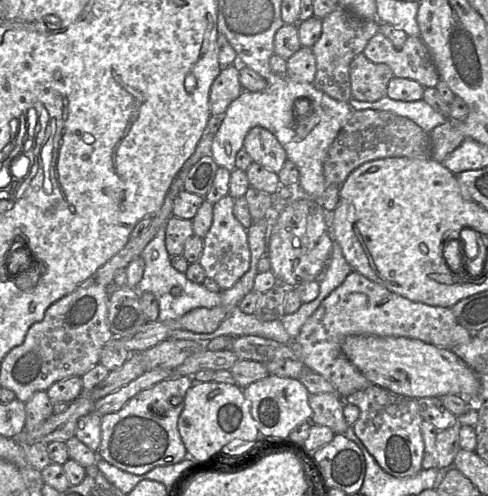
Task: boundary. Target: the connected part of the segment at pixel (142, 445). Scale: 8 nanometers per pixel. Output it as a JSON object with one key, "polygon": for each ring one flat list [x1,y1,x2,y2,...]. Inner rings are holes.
{"polygon":[[173,376,141,391,131,398,119,411,102,416,101,442,98,457,118,469,134,475,146,474,159,466,169,466,187,457,187,450,181,439,177,423,184,408,187,390,193,385,191,376]]}

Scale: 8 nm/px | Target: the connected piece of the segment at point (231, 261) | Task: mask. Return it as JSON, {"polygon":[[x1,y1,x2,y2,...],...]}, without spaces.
{"polygon":[[226,195,213,204,213,221,203,238,203,251,199,259,206,277,215,280,222,291,231,288,250,267,248,231,234,216,234,201,233,197]]}

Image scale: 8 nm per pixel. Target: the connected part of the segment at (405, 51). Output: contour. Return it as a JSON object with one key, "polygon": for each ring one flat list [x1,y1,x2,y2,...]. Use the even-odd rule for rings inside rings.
{"polygon":[[377,32,368,41,362,53,373,63,387,64,392,69,394,77,414,80,424,88,436,88,440,80,437,69,435,68,430,54,420,37,408,36,401,47,394,47,387,37,381,32]]}

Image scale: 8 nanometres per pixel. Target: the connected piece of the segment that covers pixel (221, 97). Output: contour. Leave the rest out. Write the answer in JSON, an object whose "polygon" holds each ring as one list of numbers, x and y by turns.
{"polygon":[[239,64,223,67,210,89,211,115,225,114,228,106,239,97,243,88,239,80]]}

